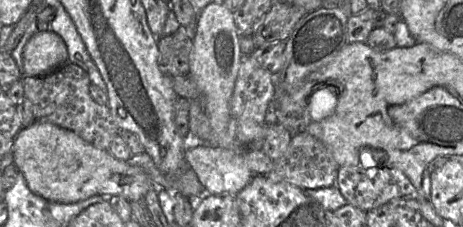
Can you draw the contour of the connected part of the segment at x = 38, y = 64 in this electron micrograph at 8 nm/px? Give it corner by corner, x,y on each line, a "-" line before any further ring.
51,30
38,31
23,50
23,75
44,77
68,63
67,47

